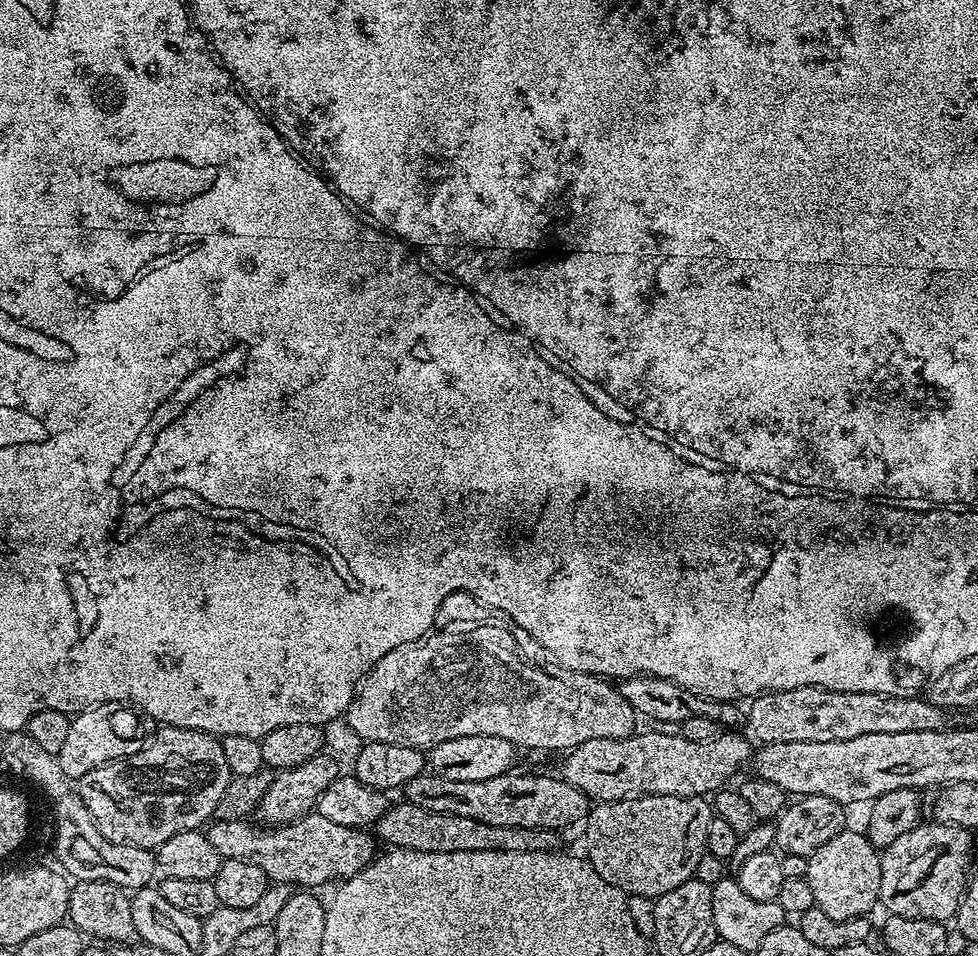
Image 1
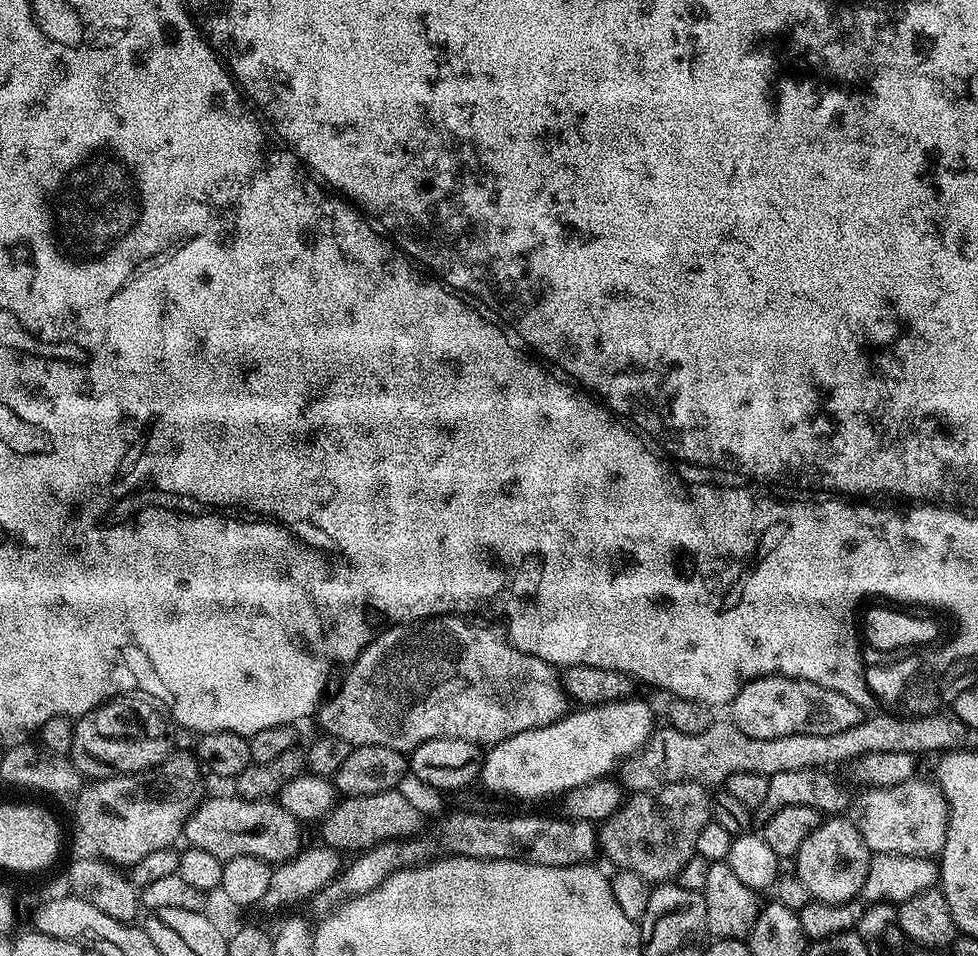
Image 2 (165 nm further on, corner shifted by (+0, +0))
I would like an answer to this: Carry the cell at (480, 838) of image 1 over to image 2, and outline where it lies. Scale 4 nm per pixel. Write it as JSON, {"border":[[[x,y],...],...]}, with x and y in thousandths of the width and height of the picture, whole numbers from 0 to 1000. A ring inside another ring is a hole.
{"border":[[[400,824],[391,831],[353,833],[326,859],[328,884],[343,887],[349,893],[367,893],[396,879],[412,879],[430,869],[429,849],[412,833],[412,827]]]}

